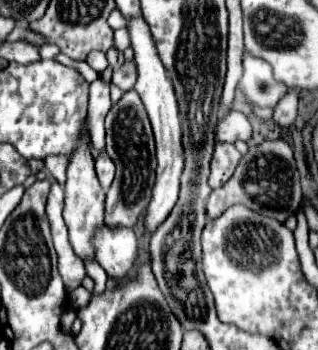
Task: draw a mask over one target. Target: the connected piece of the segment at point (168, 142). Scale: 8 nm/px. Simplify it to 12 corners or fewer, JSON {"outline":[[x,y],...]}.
{"outline":[[144,18],[128,22],[140,94],[156,138],[156,182],[144,216],[172,212],[184,170],[172,82]]}

